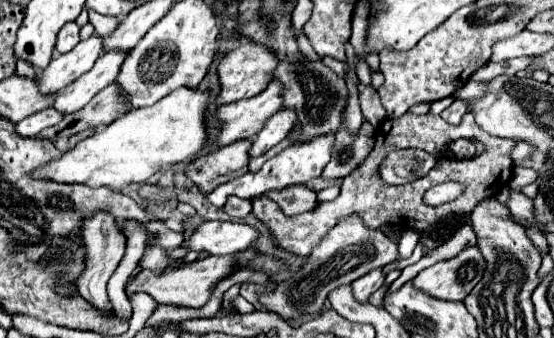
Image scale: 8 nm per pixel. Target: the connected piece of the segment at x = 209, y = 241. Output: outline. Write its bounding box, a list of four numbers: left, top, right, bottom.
[169,221,257,261]

